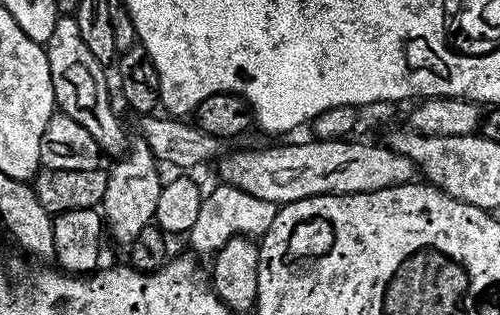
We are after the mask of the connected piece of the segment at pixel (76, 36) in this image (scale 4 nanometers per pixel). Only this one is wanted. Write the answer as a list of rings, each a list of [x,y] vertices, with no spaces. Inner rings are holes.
[[[63,18],[56,23],[53,38],[45,45],[49,58],[49,70],[53,74],[53,90],[58,111],[64,116],[73,118],[97,142],[104,157],[122,158],[129,151],[129,139],[123,133],[123,124],[115,117],[115,108],[111,105],[111,88],[107,85],[108,69],[85,46],[81,38],[81,26],[73,18]]]

